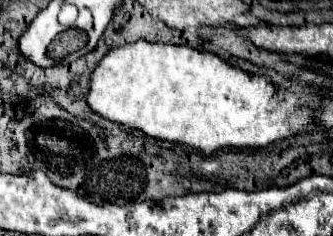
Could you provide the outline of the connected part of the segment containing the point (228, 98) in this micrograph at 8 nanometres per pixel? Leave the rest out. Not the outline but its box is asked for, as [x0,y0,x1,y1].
[86,40,314,154]

